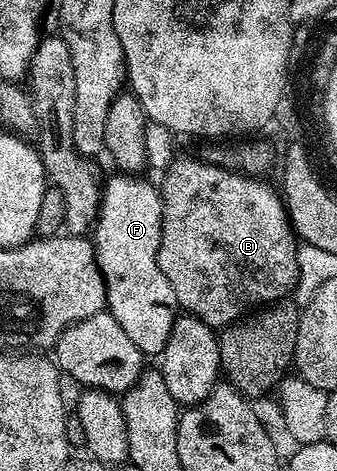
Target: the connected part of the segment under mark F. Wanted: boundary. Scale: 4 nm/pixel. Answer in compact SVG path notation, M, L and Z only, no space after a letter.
M115 175L119 177L106 178L105 184L101 189L101 200L99 203L99 215L95 218L93 226L93 244L95 247L95 258L99 264L99 274L103 276L103 282L107 288L107 309L113 315L113 319L117 319L117 323L121 323L121 327L125 330L125 335L129 335L129 339L133 339L133 343L137 343L137 347L143 354L155 355L162 354L165 343L171 337L173 331L173 323L176 317L180 316L181 310L177 303L177 295L173 295L173 287L169 287L169 279L165 279L165 271L161 271L159 266L159 248L161 247L161 231L163 230L163 198L160 190L155 189L147 181L142 181L139 175Z

